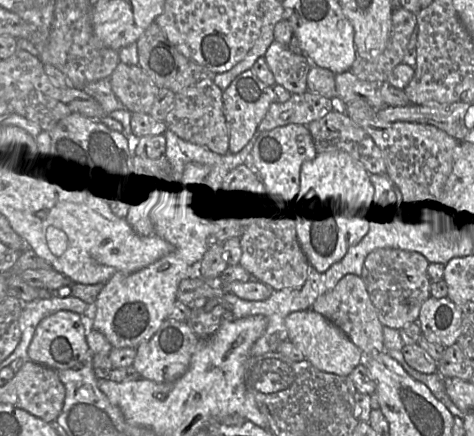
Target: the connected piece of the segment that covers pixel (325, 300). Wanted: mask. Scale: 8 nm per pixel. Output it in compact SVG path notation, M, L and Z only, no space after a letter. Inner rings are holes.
M346 274L343 276L333 289L315 300L311 309L338 326L364 355L385 351L382 331L384 325L379 320L366 284L360 275Z

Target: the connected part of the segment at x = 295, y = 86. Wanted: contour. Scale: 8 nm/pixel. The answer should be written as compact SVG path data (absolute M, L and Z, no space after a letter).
M275 40L264 58L277 84L284 86L292 94L307 92L307 77L311 67L303 55L293 53Z

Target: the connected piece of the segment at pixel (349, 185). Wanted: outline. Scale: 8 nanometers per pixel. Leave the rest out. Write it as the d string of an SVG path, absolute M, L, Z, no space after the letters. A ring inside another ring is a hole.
M342 150L319 152L314 159L302 164L300 190L294 207L295 230L309 263L318 272L327 271L371 230L372 183L369 174L358 160Z

